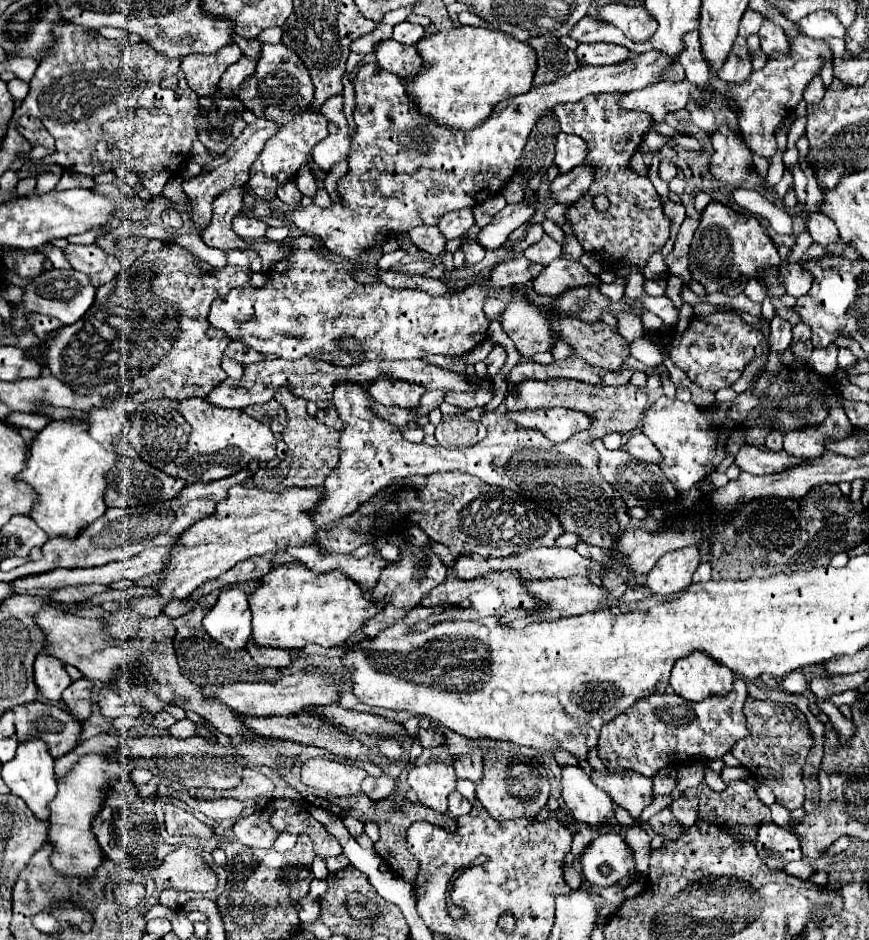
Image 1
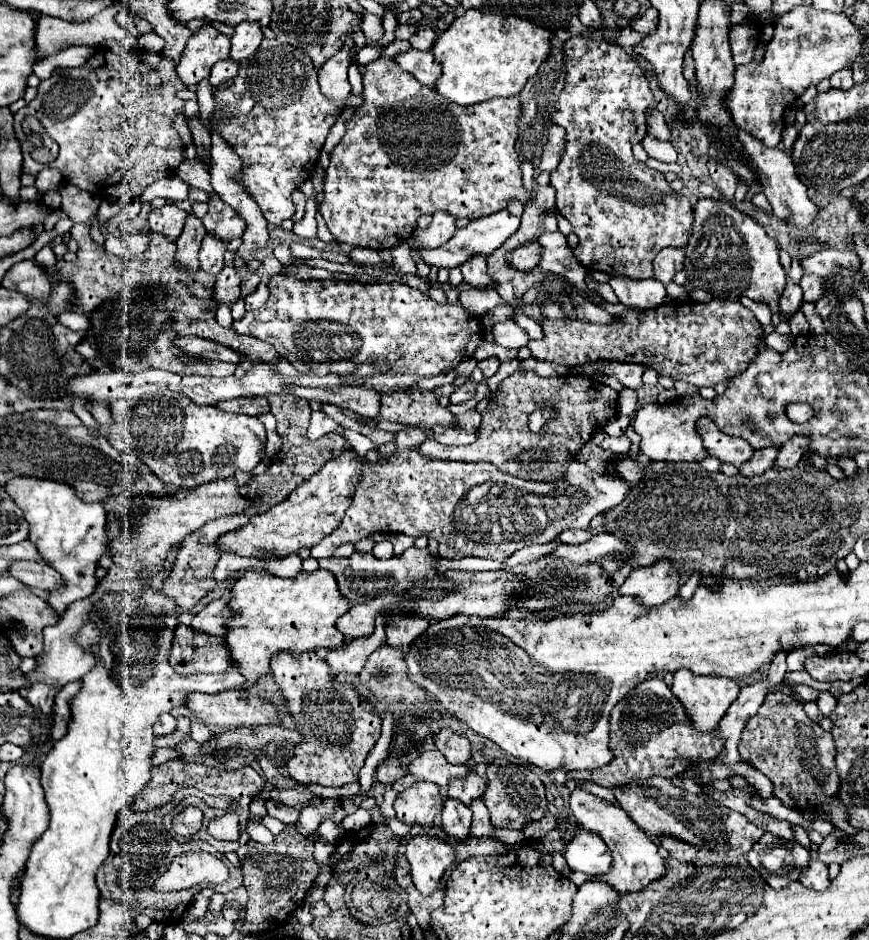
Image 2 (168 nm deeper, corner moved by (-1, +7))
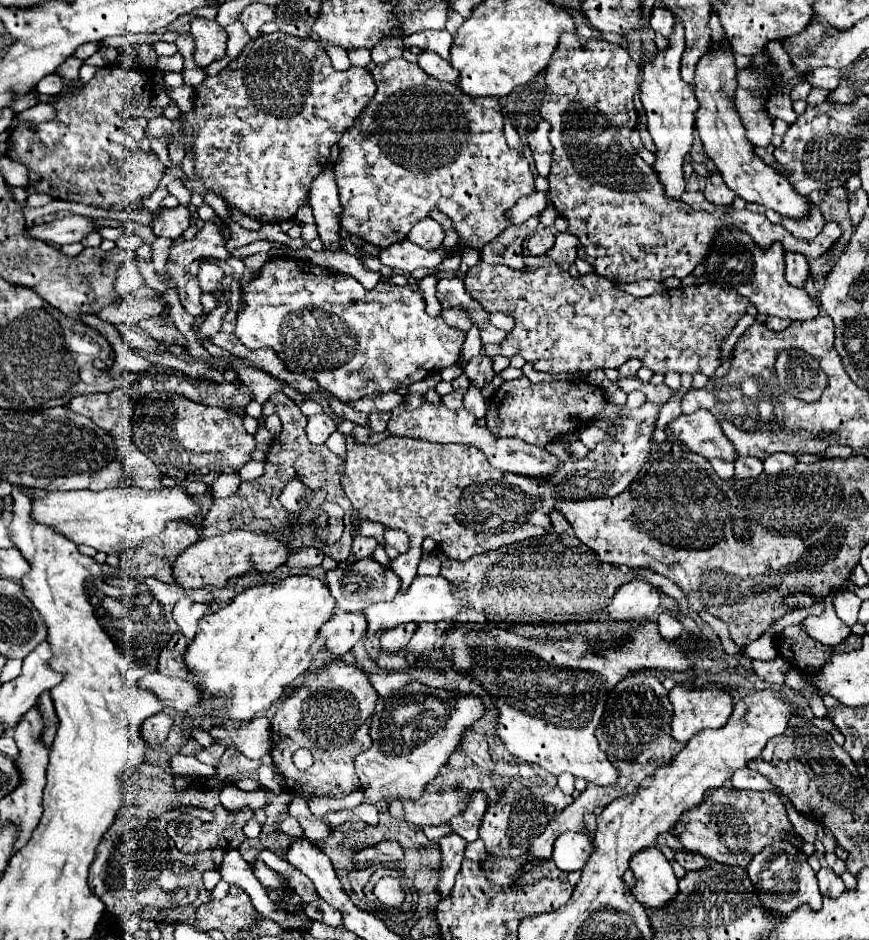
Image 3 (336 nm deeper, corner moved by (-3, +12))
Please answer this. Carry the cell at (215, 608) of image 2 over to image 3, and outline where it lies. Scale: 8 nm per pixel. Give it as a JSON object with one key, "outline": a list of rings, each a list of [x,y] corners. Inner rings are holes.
{"outline":[[[181,598],[177,602],[177,608],[173,610],[173,618],[179,624],[179,630],[183,632],[187,642],[191,642],[197,636],[197,626],[203,618],[203,604],[193,602],[191,598]]]}

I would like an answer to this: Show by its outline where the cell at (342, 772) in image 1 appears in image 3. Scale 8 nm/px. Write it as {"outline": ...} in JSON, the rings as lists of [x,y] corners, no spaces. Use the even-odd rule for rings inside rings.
{"outline":[[[341,658],[334,659],[323,668],[309,670],[309,690],[295,688],[281,702],[271,722],[271,756],[279,772],[285,776],[287,788],[305,790],[317,796],[347,796],[357,790],[359,778],[355,772],[355,756],[373,746],[369,726],[377,700],[379,694],[371,686],[367,674]],[[299,748],[313,752],[313,774],[307,774],[293,764],[293,754]]]}

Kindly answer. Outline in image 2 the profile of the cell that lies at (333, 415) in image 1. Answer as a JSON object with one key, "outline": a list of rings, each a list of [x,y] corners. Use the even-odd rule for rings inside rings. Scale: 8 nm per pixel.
{"outline":[[[313,411],[311,413],[311,423],[309,423],[309,431],[307,437],[309,439],[319,439],[323,435],[333,433],[339,427],[337,421],[333,421],[331,417],[327,417],[323,411]]]}

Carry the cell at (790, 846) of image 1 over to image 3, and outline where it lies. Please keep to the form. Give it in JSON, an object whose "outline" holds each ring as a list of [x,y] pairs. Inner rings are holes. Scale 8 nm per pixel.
{"outline":[[[775,842],[765,846],[765,850],[753,856],[751,864],[747,866],[747,872],[755,884],[755,890],[759,892],[761,902],[765,902],[767,910],[771,908],[777,910],[777,914],[789,914],[789,910],[801,904],[809,904],[813,906],[813,910],[821,908],[823,896],[819,892],[815,872],[807,862],[807,854],[801,848],[797,850],[789,842]]]}

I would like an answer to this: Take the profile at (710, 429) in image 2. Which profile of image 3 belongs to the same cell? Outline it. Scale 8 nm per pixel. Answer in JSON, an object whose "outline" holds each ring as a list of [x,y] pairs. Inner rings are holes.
{"outline":[[[697,410],[695,414],[681,414],[675,418],[669,428],[675,438],[687,444],[691,452],[697,452],[705,458],[721,458],[733,462],[737,458],[737,450],[733,442],[723,434],[721,424],[709,410]]]}

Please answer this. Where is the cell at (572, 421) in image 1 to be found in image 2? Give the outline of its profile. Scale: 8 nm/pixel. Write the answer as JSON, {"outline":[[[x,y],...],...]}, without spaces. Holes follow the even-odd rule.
{"outline":[[[551,409],[535,411],[535,413],[531,413],[531,415],[529,415],[529,429],[531,429],[533,433],[541,431],[541,427],[543,427],[547,421],[551,421],[553,417],[555,417],[555,411],[551,411]]]}

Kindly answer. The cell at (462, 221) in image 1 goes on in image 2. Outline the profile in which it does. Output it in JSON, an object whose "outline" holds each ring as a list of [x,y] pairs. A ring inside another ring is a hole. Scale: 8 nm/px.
{"outline":[[[439,211],[439,213],[433,215],[433,221],[431,221],[429,227],[417,229],[413,233],[415,247],[419,247],[419,249],[441,247],[443,243],[447,243],[447,239],[451,239],[453,233],[455,233],[455,217]]]}

